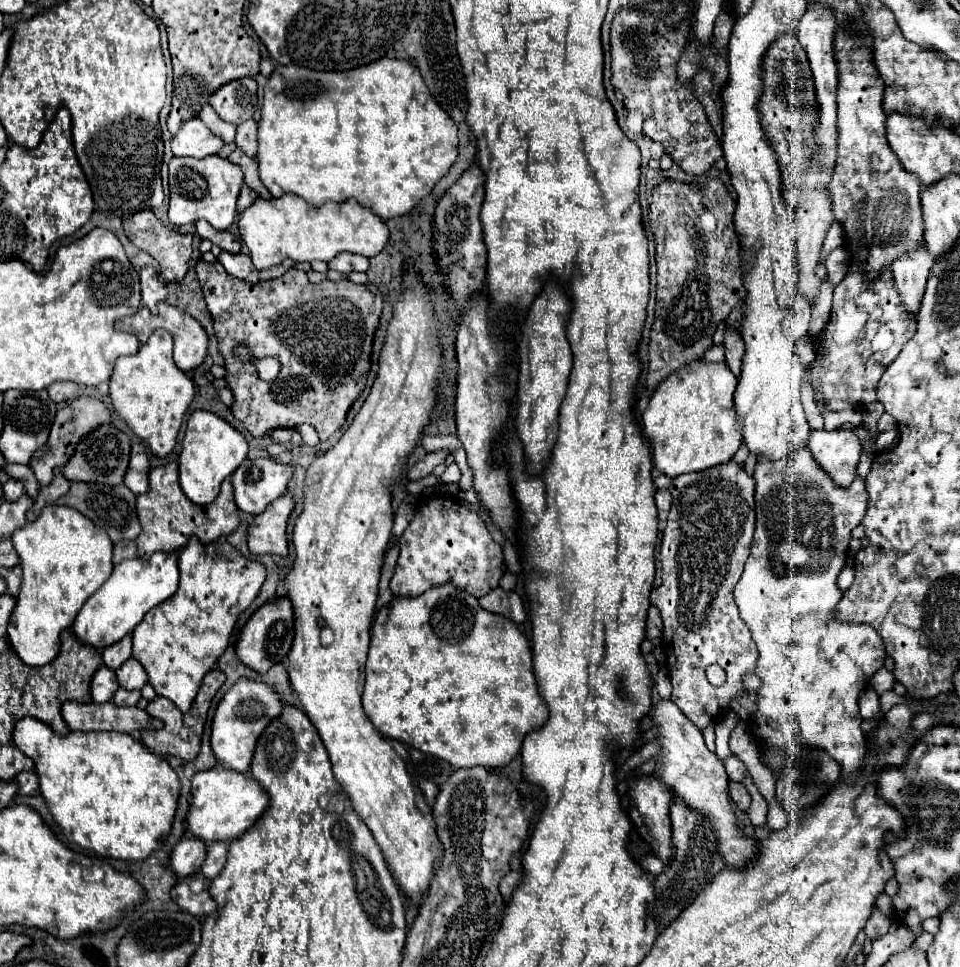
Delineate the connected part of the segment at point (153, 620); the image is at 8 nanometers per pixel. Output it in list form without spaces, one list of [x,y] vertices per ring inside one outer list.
[[[194,539],[194,549],[186,545],[180,551],[178,567],[180,585],[176,595],[150,609],[138,623],[132,633],[132,657],[142,663],[156,693],[186,713],[200,689],[202,677],[226,651],[238,615],[258,595],[266,569],[244,559],[224,539],[208,545]]]

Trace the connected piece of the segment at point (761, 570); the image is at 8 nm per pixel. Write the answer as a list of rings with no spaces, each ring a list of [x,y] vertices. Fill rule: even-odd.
[[[808,449],[802,451],[798,459],[758,463],[754,481],[756,531],[742,579],[734,589],[734,601],[740,607],[740,615],[748,623],[760,653],[758,677],[762,679],[762,687],[758,689],[758,711],[754,719],[748,721],[748,731],[764,741],[764,745],[774,745],[768,747],[770,767],[774,771],[786,767],[790,759],[796,759],[796,747],[810,745],[830,751],[830,755],[842,765],[842,779],[856,781],[868,753],[866,737],[860,729],[862,717],[858,711],[858,697],[860,691],[870,685],[874,673],[884,667],[886,647],[872,627],[838,623],[830,615],[842,599],[836,579],[846,561],[848,543],[852,539],[850,531],[866,513],[866,485],[856,477],[848,489],[834,487],[826,475],[816,471]]]

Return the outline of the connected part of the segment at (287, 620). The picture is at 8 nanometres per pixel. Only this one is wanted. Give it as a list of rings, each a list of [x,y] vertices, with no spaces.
[[[286,597],[274,599],[262,605],[258,611],[254,611],[254,615],[242,627],[240,637],[236,641],[236,657],[252,671],[264,675],[272,665],[284,663],[292,645],[292,637],[294,637],[294,615],[290,601]]]

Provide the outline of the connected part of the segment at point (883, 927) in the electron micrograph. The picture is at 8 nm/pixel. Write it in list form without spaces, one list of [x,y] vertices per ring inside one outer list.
[[[874,907],[870,919],[866,921],[866,927],[864,927],[866,937],[868,937],[868,939],[876,939],[876,937],[886,935],[888,929],[890,929],[890,925],[892,925],[890,917],[886,917],[878,907]]]

